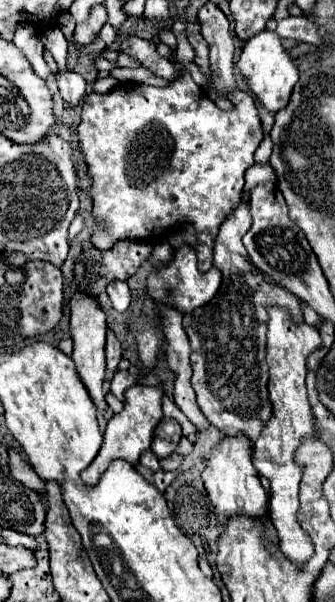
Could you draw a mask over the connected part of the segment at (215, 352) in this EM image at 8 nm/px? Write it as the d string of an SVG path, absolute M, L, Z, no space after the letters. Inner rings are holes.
M243 203L221 225L215 239L215 267L223 273L223 283L207 305L183 315L183 327L191 343L191 387L199 409L221 433L237 435L243 431L251 441L255 441L265 419L271 415L267 395L269 367L265 363L265 333L269 315L265 305L269 303L289 309L295 321L303 321L303 313L299 299L293 293L283 291L283 287L269 285L263 273L249 261L241 241L249 227L249 205Z

